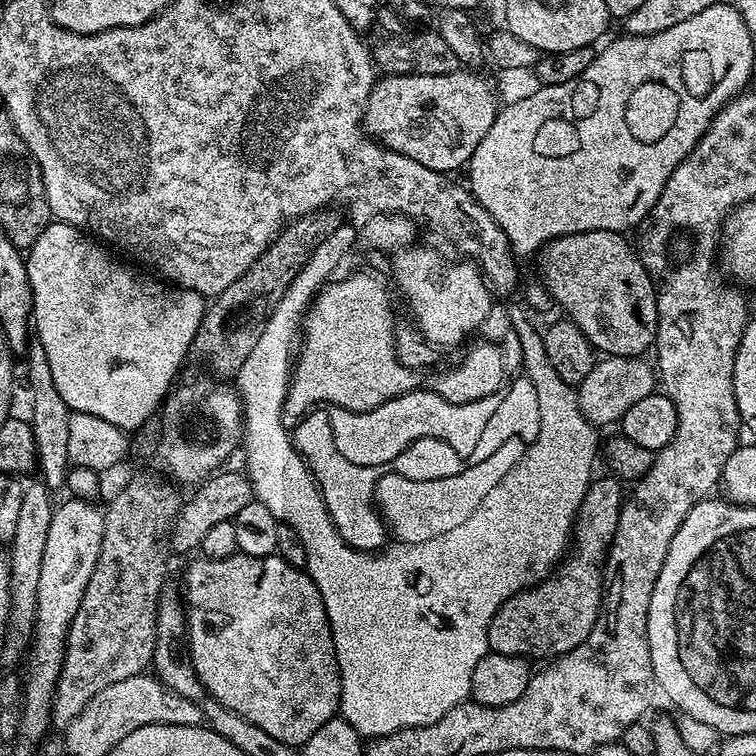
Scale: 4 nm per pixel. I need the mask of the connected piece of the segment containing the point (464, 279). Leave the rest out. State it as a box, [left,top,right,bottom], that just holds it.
[391,247,493,348]

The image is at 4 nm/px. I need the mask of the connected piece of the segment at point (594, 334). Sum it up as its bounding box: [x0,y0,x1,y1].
[538,230,658,357]

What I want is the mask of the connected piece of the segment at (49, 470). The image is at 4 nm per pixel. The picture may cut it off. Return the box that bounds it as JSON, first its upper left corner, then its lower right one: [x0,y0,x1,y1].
[26,342,73,490]

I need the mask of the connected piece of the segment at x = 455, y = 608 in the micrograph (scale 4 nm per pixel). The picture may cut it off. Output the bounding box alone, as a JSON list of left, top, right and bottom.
[234,318,598,739]

